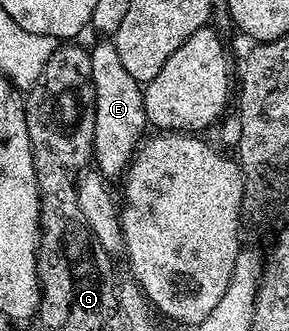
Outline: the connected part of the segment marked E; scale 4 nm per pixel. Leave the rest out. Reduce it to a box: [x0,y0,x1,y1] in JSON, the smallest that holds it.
[89,38,146,178]

